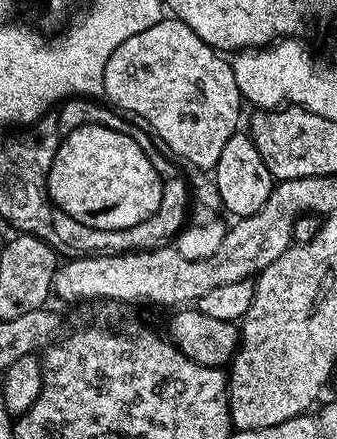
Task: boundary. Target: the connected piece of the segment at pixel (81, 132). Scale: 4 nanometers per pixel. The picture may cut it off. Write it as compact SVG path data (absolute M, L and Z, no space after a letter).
M81 125L61 138L48 171L46 196L54 209L100 231L130 231L160 207L162 180L136 139L100 125Z

